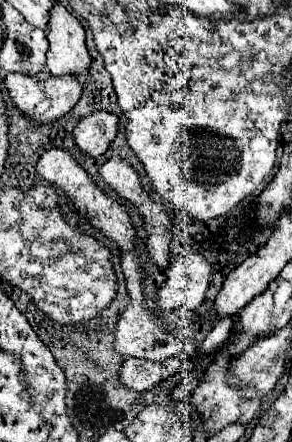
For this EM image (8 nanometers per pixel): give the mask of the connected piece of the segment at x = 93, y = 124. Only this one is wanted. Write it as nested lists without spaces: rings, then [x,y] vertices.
[[[93,112],[87,118],[79,120],[73,130],[73,142],[77,150],[85,156],[101,156],[113,142],[117,132],[117,116],[109,112]]]

